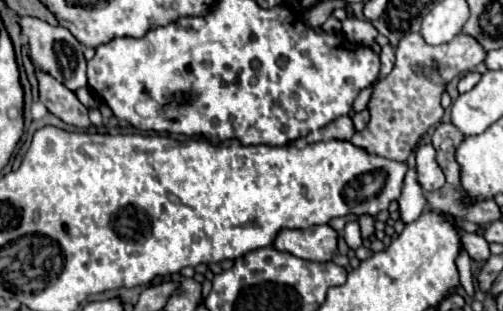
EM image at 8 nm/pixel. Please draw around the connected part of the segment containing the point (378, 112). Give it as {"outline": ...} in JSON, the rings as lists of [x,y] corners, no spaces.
{"outline":[[[419,32],[405,34],[395,50],[393,72],[377,84],[367,104],[371,120],[367,122],[365,130],[355,132],[351,142],[391,160],[407,160],[415,142],[429,130],[429,126],[441,120],[443,108],[439,100],[441,92],[445,90],[445,84],[451,78],[473,70],[483,60],[483,46],[473,36],[467,36],[463,32],[455,36],[451,42],[439,46],[427,44],[423,36],[419,36]]]}

